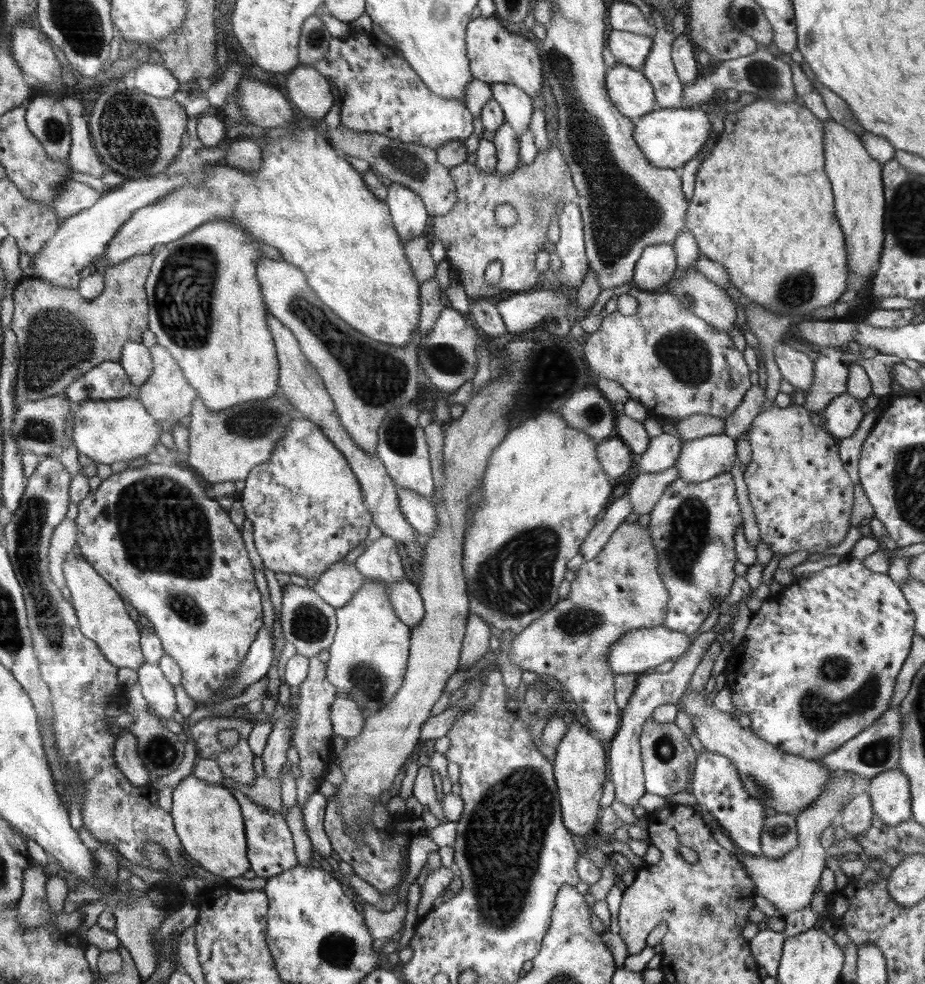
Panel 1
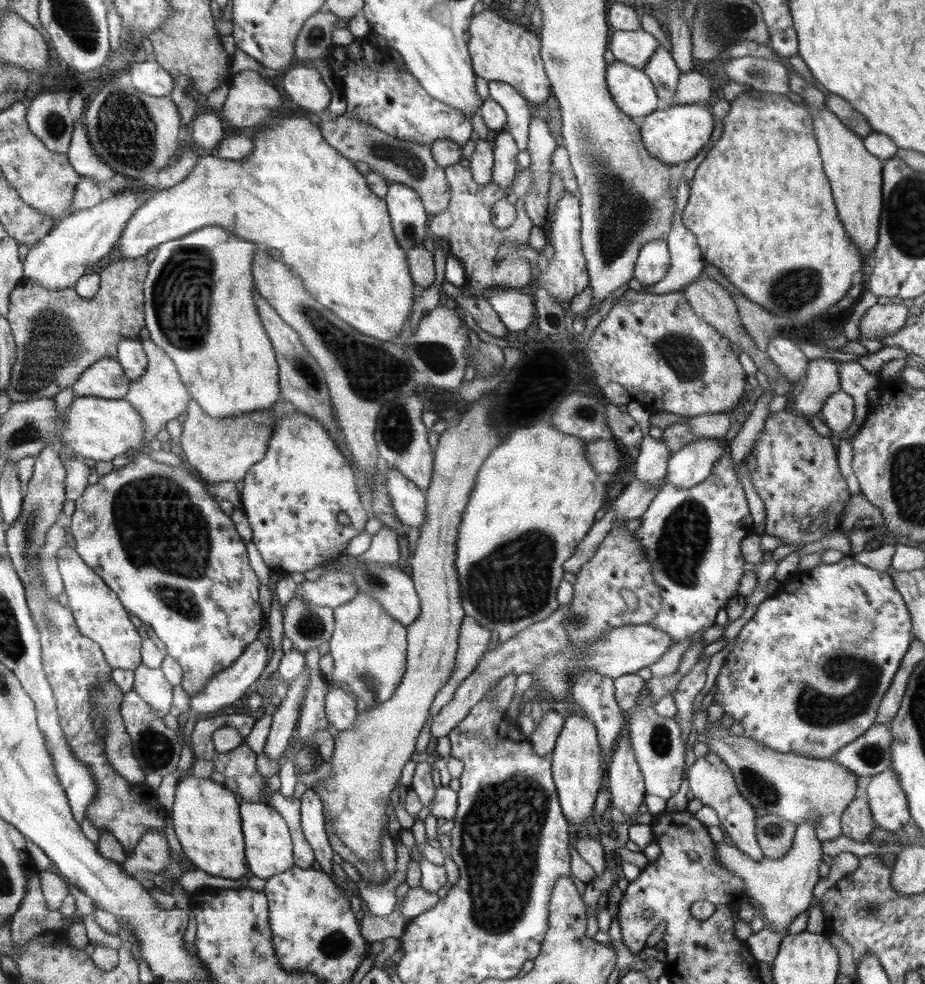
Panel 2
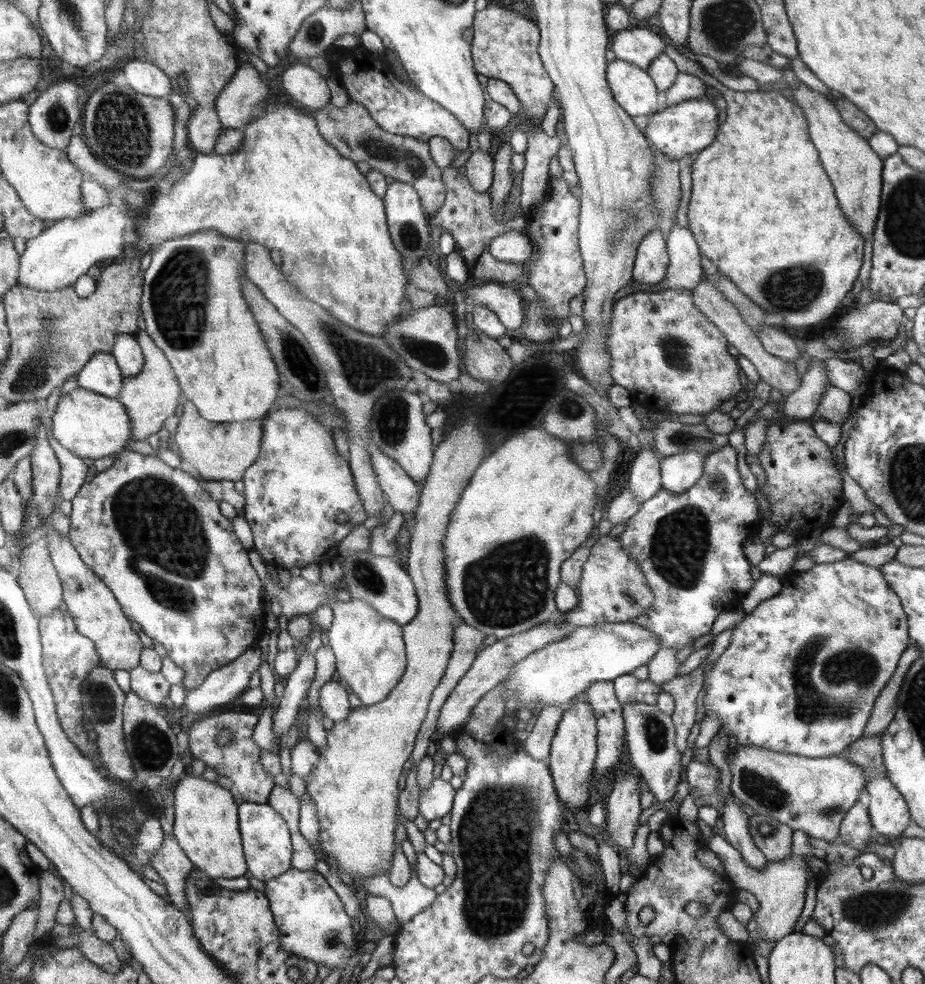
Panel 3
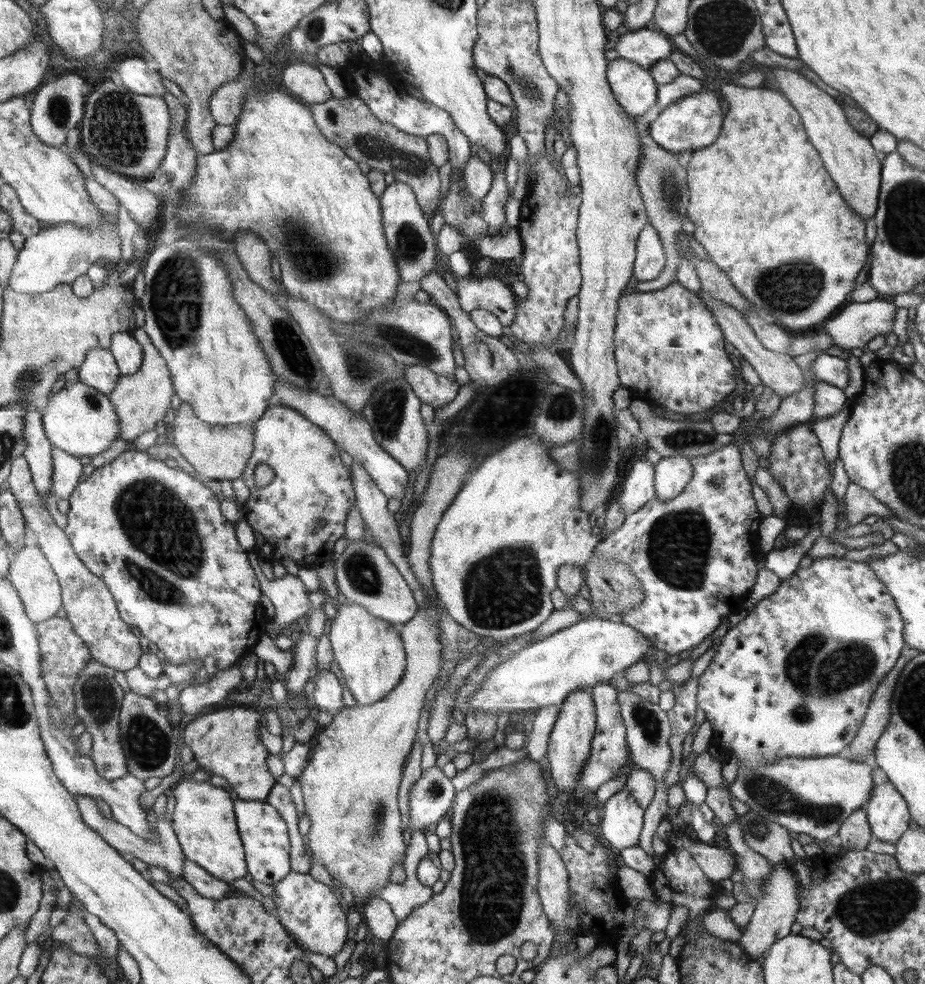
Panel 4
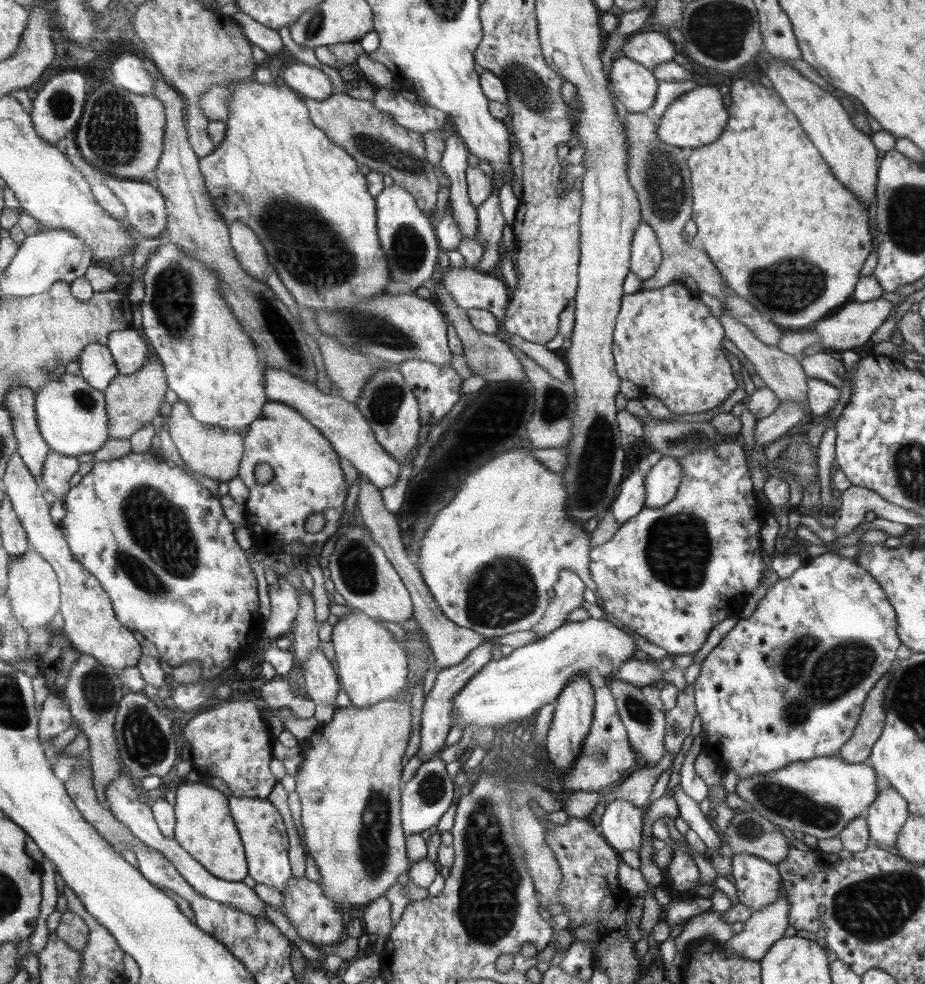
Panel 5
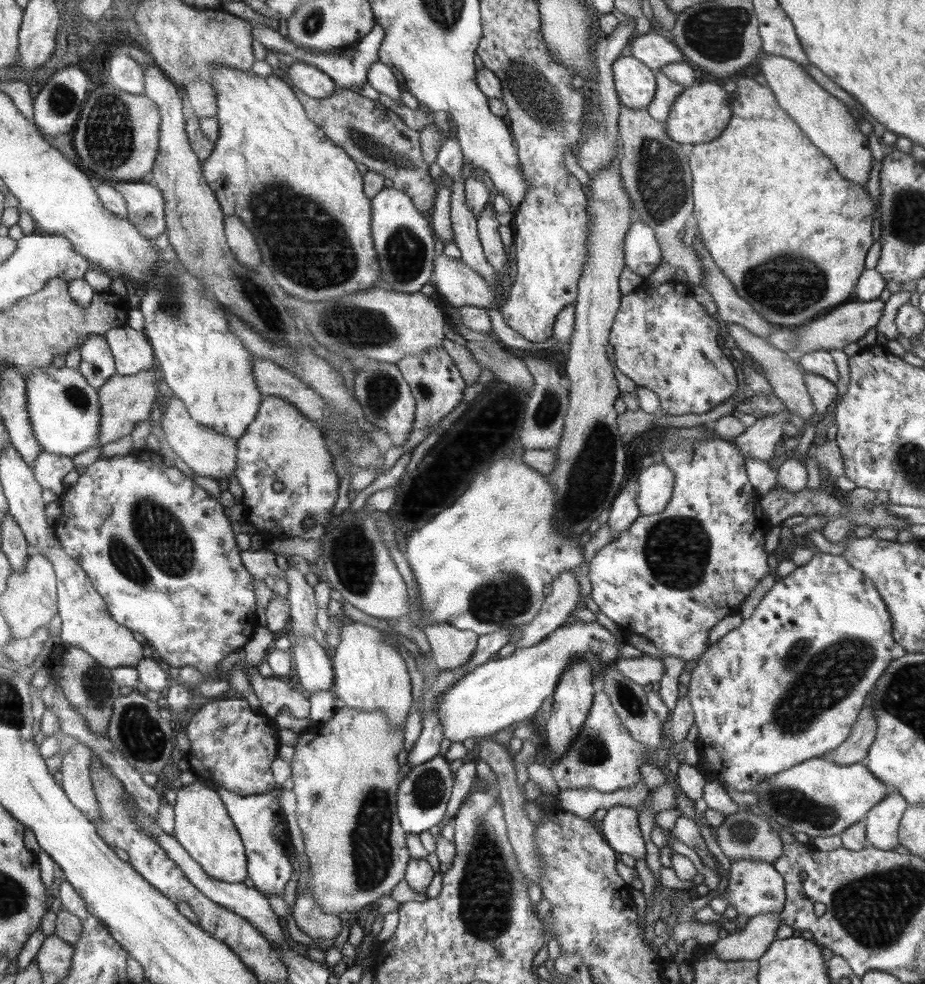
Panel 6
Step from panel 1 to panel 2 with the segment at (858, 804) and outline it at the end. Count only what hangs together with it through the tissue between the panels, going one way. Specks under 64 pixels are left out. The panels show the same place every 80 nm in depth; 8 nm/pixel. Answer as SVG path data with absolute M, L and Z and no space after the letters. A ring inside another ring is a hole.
M856 797L850 801L848 808L844 810L841 822L841 834L863 844L868 841L869 834L875 826L867 802Z

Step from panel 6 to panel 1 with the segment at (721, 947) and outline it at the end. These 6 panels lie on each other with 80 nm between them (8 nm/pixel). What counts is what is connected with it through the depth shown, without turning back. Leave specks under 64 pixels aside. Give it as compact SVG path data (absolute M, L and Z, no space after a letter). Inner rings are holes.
M834 771L834 778L826 786L824 794L818 797L804 812L795 817L797 823L798 844L794 850L785 854L782 858L770 859L765 855L755 857L748 853L732 853L733 857L743 866L748 873L752 884L754 884L753 893L756 896L763 896L770 900L778 912L779 918L784 920L790 912L810 907L810 900L820 883L822 870L826 867L826 858L829 856L827 850L822 846L821 835L827 827L830 827L832 820L838 815L842 804L853 796L852 787L854 780L853 773L850 771Z

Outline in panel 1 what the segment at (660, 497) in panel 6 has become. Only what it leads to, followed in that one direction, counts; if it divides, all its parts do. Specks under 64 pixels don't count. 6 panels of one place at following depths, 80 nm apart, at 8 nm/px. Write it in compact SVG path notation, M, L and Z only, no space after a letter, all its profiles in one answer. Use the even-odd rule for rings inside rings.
M725 434L705 436L691 441L685 441L681 445L681 451L677 458L679 476L677 479L684 479L686 482L702 482L710 480L723 472L730 472L737 458L737 444L733 438Z

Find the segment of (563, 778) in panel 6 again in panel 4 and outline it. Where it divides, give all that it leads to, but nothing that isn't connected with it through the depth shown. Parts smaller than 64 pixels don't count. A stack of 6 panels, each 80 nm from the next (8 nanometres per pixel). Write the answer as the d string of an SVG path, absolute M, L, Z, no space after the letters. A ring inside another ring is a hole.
M612 682L598 683L590 688L592 700L595 704L596 724L595 733L590 745L590 757L580 771L580 781L578 785L588 790L596 791L602 784L616 778L622 770L625 770L630 764L630 752L626 741L626 727L624 726L619 702L618 692Z

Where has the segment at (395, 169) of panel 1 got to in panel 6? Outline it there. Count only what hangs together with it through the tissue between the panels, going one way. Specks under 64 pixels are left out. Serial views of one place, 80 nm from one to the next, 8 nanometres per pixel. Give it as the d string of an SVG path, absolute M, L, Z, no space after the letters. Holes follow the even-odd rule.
M295 86L292 90L302 103L307 117L319 126L336 146L342 147L354 162L365 164L369 171L376 171L393 180L394 188L406 193L419 211L433 207L437 188L434 187L430 175L430 165L421 151L419 131L406 126L393 110L382 106L379 100L364 97L350 89L321 99L312 98Z

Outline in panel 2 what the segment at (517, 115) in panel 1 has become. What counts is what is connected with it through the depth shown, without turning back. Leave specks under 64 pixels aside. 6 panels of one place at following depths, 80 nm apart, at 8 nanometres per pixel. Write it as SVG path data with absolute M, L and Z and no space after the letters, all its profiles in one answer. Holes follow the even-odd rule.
M489 81L489 97L505 110L507 114L506 130L514 137L518 150L526 149L529 124L533 114L530 112L529 102L517 88L500 81Z

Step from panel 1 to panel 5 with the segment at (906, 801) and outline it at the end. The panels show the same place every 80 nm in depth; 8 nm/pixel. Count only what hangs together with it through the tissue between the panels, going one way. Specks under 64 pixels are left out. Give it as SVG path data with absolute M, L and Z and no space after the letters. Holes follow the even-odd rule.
M893 788L878 792L864 815L869 835L878 846L894 846L906 819L908 819L907 802Z

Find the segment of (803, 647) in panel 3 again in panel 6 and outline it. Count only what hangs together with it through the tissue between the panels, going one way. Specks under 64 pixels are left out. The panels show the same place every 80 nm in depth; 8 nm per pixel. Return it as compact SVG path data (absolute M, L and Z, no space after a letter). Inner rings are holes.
M818 550L804 566L797 566L788 576L777 579L750 618L744 619L740 626L709 645L701 654L699 663L691 671L690 685L684 691L690 699L695 724L698 726L695 744L699 760L702 760L702 766L705 766L703 774L708 775L710 780L719 782L726 790L729 787L738 792L749 793L758 786L758 782L762 780L766 782L774 774L784 772L806 760L830 756L842 742L846 741L867 694L874 688L876 680L882 676L888 664L894 660L890 652L894 648L892 627L888 607L874 583L861 570L850 566L842 555L827 554Z

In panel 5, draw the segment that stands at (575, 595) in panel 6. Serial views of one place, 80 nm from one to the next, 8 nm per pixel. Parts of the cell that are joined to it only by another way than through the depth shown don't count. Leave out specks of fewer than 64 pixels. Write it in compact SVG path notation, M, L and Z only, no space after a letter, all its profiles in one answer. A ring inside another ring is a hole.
M561 570L553 586L554 597L550 599L542 620L532 628L537 640L562 626L568 614L581 606L584 602L584 589L585 582L573 570Z

